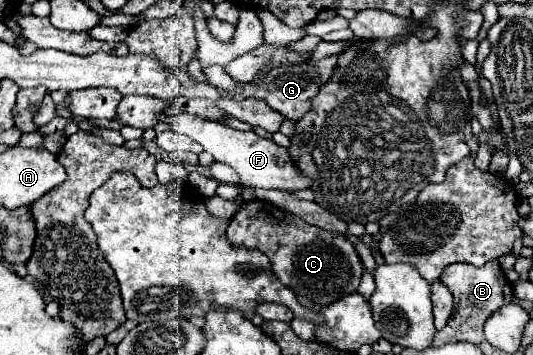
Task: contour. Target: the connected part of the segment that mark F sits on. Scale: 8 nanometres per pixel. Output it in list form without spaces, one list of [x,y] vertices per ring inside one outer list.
[[[160,114],[160,122],[164,122],[164,120],[172,126],[174,132],[186,134],[188,138],[202,144],[202,148],[206,152],[210,152],[216,162],[224,162],[224,164],[232,166],[238,172],[244,188],[272,188],[272,190],[296,192],[296,190],[304,190],[304,188],[312,186],[312,178],[300,174],[300,170],[292,162],[288,150],[274,144],[272,140],[260,138],[254,132],[242,132],[242,130],[212,122],[212,120],[196,118],[190,114],[176,114],[176,116]]]

